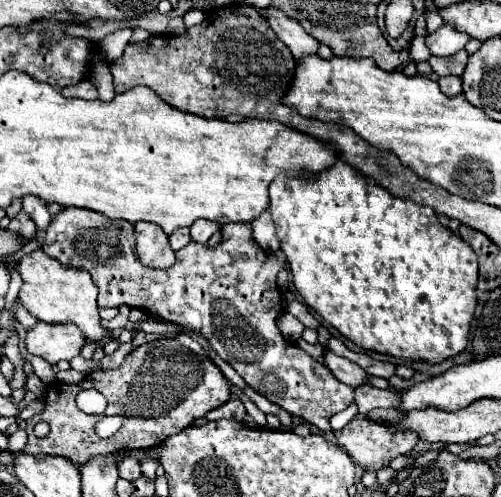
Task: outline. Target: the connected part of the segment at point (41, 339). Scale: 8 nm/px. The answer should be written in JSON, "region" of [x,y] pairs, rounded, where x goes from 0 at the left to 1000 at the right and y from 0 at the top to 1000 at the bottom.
{"region":[[[76,646],[52,674],[52,702],[92,722],[100,734],[112,734],[120,722],[152,718],[164,694],[168,674],[152,654],[100,654]]]}

